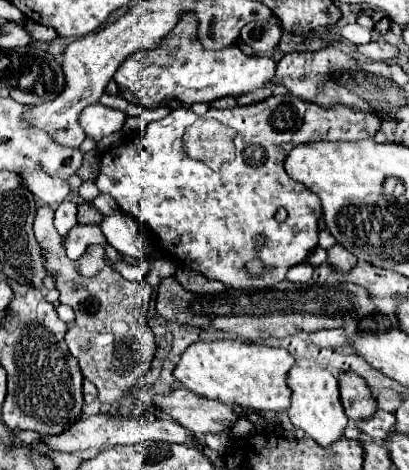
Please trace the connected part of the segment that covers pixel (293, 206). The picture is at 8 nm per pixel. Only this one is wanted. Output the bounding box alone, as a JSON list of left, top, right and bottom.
[96,94,380,288]

